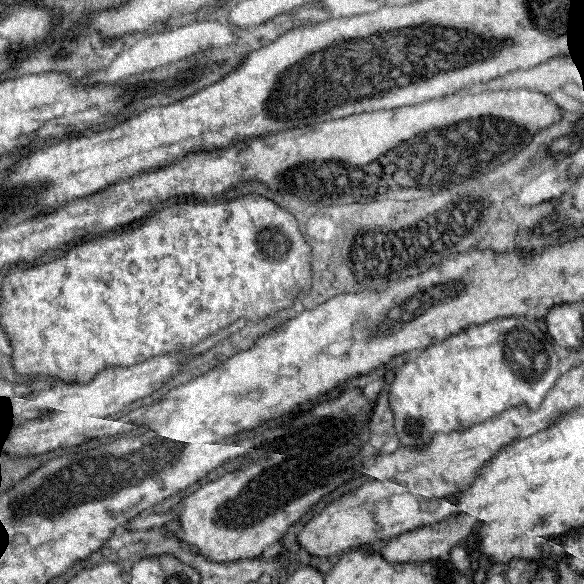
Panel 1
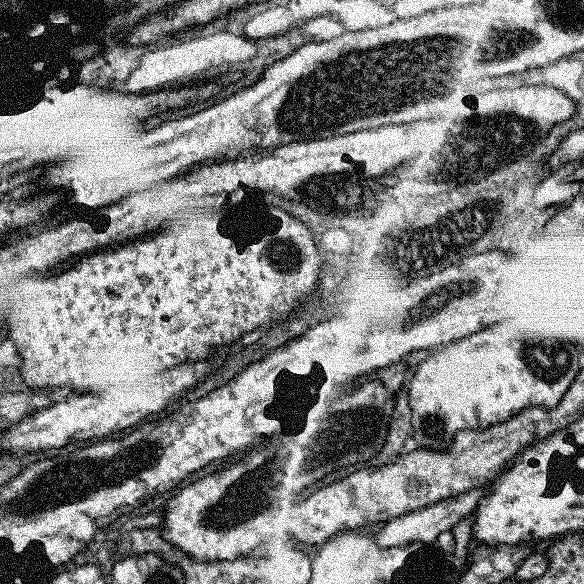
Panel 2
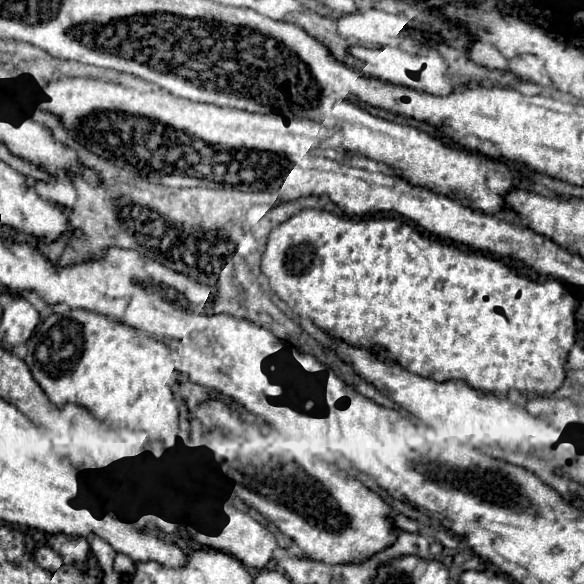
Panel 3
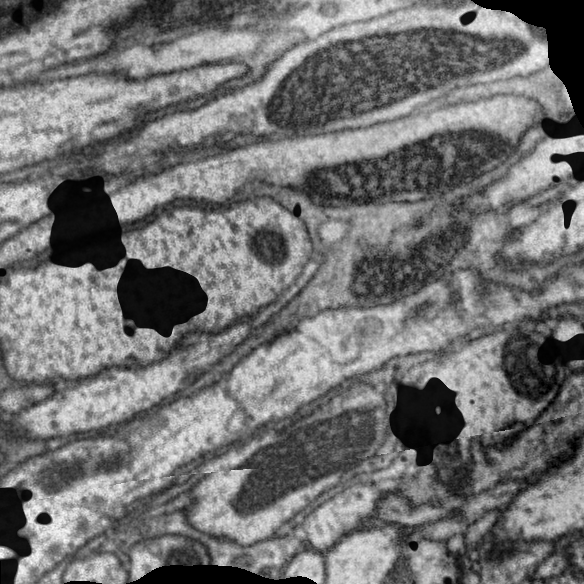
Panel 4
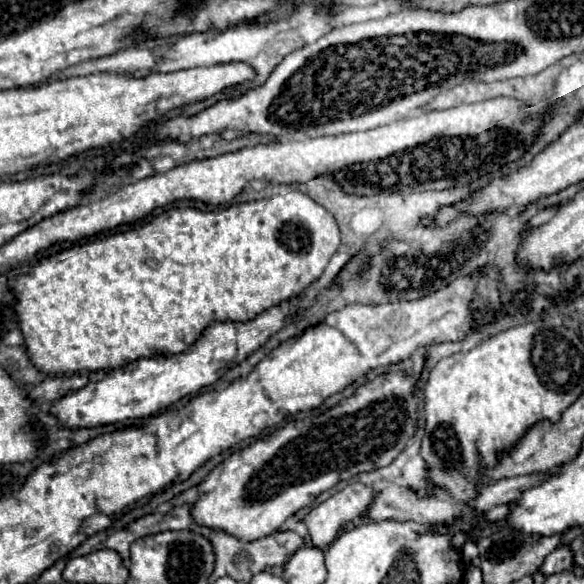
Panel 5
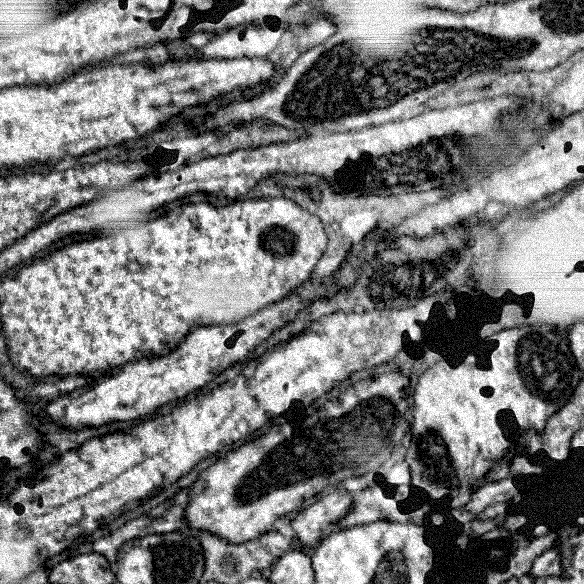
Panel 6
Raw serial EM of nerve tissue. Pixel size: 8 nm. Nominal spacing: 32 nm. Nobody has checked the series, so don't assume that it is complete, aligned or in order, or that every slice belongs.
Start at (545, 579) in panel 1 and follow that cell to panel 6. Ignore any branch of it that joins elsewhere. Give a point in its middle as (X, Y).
(548, 564)

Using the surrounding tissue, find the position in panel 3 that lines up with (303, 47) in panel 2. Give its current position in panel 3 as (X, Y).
(296, 24)

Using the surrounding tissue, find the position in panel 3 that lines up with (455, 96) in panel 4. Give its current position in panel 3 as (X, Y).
(134, 78)

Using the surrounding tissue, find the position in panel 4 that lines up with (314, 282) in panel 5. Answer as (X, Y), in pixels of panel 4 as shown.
(287, 290)

